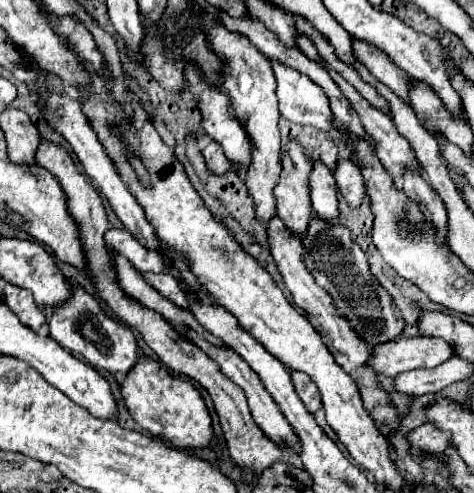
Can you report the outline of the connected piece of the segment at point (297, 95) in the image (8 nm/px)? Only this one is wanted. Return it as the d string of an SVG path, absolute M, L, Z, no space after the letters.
M272 61L272 69L278 81L276 95L282 117L298 125L312 125L324 133L334 133L334 115L324 91L306 75L282 63Z

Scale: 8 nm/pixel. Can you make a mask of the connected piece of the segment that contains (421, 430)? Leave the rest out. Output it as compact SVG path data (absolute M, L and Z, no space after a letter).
M424 423L418 429L410 431L406 435L406 441L408 441L408 445L414 453L418 453L418 451L422 451L422 453L442 453L450 447L450 435L436 429L430 423Z

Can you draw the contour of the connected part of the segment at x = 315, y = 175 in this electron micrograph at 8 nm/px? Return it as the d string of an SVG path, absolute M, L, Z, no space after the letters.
M320 161L314 163L314 169L310 173L310 193L312 193L312 209L316 217L322 221L334 223L338 219L338 193L336 193L336 179L332 177L332 171L326 169Z

